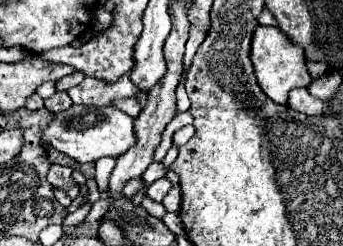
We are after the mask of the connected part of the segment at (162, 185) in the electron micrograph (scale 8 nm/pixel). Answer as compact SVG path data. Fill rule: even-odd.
M159 178L159 180L155 180L155 182L147 188L147 196L149 196L151 200L155 200L155 202L161 202L163 196L169 192L169 188L171 188L171 182L169 182L167 178Z

